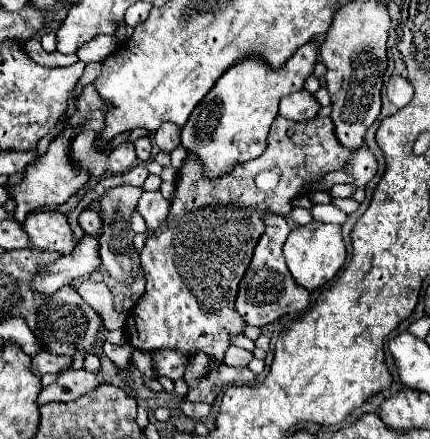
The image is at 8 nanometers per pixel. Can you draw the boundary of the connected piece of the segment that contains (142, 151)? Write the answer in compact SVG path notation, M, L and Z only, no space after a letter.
M142 137L142 139L138 139L138 141L134 143L134 147L136 147L136 155L138 155L138 159L140 159L140 161L146 161L146 159L150 159L152 143L150 143L150 139L148 139L148 137Z

